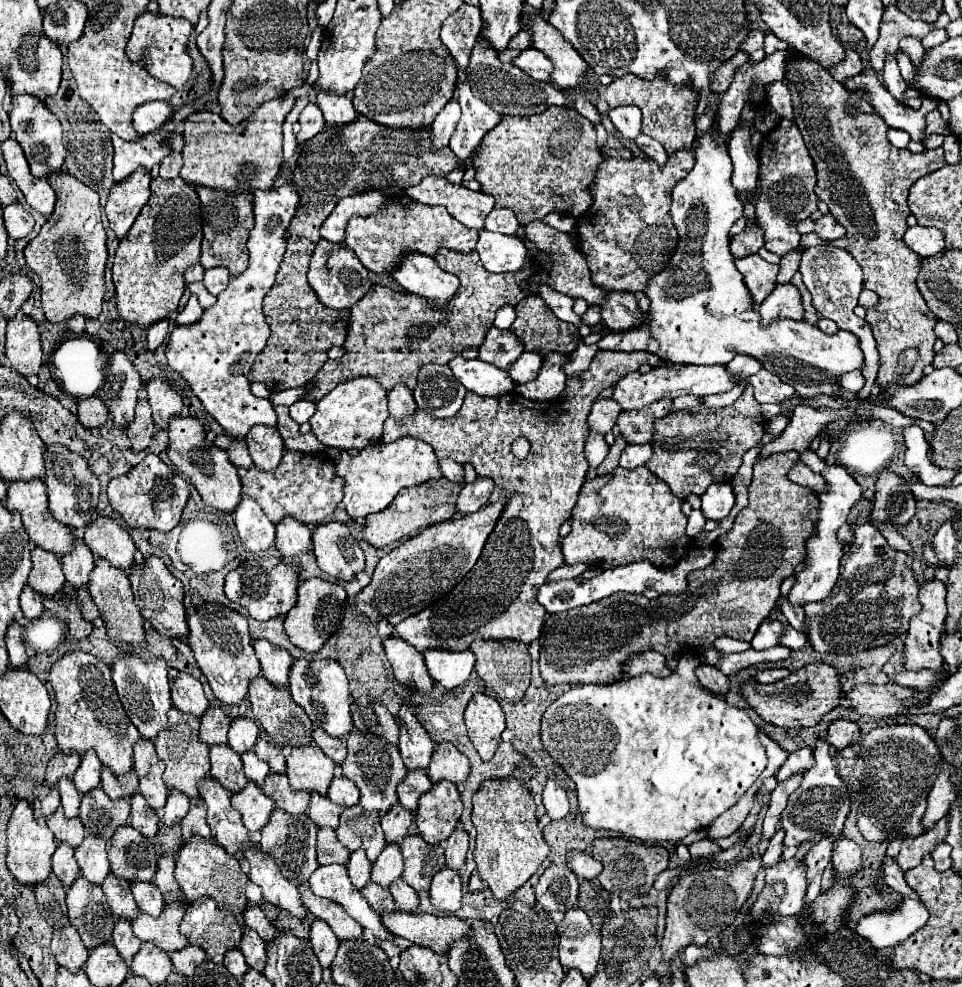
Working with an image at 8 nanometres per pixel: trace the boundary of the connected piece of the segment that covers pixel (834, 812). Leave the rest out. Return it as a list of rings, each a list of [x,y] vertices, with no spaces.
[[[818,741],[814,747],[816,765],[804,773],[804,779],[800,787],[790,795],[788,805],[780,817],[782,829],[786,831],[784,845],[802,845],[806,841],[814,841],[820,837],[834,837],[834,833],[842,833],[844,823],[850,813],[850,797],[848,797],[848,785],[838,775],[838,769],[834,765],[834,759],[830,755],[830,745],[826,741]]]

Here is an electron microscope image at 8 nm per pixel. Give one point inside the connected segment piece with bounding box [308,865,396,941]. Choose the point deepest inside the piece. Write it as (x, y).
(331, 882)

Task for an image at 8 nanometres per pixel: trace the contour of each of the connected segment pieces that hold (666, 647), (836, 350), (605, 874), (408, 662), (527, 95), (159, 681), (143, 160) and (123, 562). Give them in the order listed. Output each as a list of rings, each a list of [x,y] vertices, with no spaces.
[[[798,451],[776,453],[768,459],[754,463],[754,477],[750,483],[748,505],[738,513],[732,529],[720,537],[720,549],[712,565],[688,573],[688,591],[678,595],[660,595],[646,599],[636,593],[614,593],[590,605],[582,605],[564,613],[548,615],[540,635],[540,675],[546,685],[580,685],[580,683],[614,683],[618,675],[624,675],[624,665],[632,655],[644,651],[658,651],[666,657],[692,653],[704,657],[712,649],[718,637],[732,637],[752,641],[758,625],[774,609],[780,585],[786,577],[794,575],[794,567],[806,557],[806,541],[816,533],[818,497],[802,487],[794,485],[786,473],[798,465]]]
[[[718,113],[714,115],[712,127],[702,133],[700,141],[694,145],[694,157],[696,165],[692,171],[676,183],[672,191],[672,209],[670,215],[674,219],[674,225],[680,233],[680,243],[674,251],[674,257],[670,265],[652,277],[646,287],[646,295],[650,297],[650,313],[644,325],[636,329],[628,329],[622,333],[608,333],[598,341],[598,349],[608,351],[650,351],[656,353],[660,359],[676,363],[676,365],[726,365],[736,353],[746,353],[756,357],[764,369],[778,375],[784,383],[792,385],[798,393],[798,397],[810,399],[816,395],[830,395],[830,397],[842,397],[844,389],[838,385],[840,373],[848,373],[854,369],[864,367],[864,353],[860,349],[860,341],[850,331],[838,331],[836,335],[824,335],[818,327],[806,323],[806,321],[794,321],[794,319],[782,319],[774,321],[768,327],[760,327],[760,315],[750,301],[750,293],[742,281],[740,271],[734,265],[734,257],[730,255],[730,227],[744,215],[742,213],[742,201],[738,199],[738,191],[730,183],[732,175],[732,161],[728,155],[728,139],[726,135],[724,143],[718,143],[720,131],[718,131]]]
[[[596,839],[594,859],[604,865],[598,881],[610,893],[616,893],[622,901],[630,901],[640,895],[648,895],[658,873],[668,869],[668,849],[660,845],[642,845],[628,839]]]
[[[388,637],[384,641],[384,649],[398,683],[412,687],[420,695],[428,695],[432,691],[434,681],[430,681],[422,653],[398,637]]]
[[[480,37],[470,57],[468,81],[472,85],[474,95],[486,101],[496,113],[502,113],[502,115],[536,115],[546,111],[552,105],[566,105],[566,97],[562,95],[560,89],[556,89],[552,83],[534,81],[514,65],[510,67],[500,63],[498,53],[494,53],[494,49],[490,49],[490,45],[486,45],[486,41],[482,41]]]
[[[118,655],[112,665],[112,681],[116,685],[118,697],[124,705],[126,715],[136,725],[144,739],[154,741],[162,729],[168,725],[168,711],[172,707],[170,699],[170,685],[168,685],[168,671],[164,659],[150,659],[144,661],[134,655]]]
[[[154,131],[142,135],[138,141],[124,141],[116,133],[112,133],[114,143],[114,181],[120,183],[128,179],[138,167],[146,169],[148,173],[160,165],[160,161],[170,155],[170,147],[164,145],[166,131]]]
[[[98,517],[94,523],[90,523],[84,531],[84,543],[94,555],[110,561],[114,567],[130,575],[136,561],[136,545],[128,531],[122,529],[114,519]]]

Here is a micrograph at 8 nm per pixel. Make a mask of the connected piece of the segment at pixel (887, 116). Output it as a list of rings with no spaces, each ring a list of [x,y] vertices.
[[[864,69],[860,75],[852,77],[846,81],[846,87],[850,91],[856,89],[864,89],[866,97],[870,99],[870,103],[874,105],[876,113],[892,127],[892,129],[902,129],[906,131],[912,141],[922,143],[926,149],[934,149],[942,145],[944,135],[928,135],[926,129],[926,114],[937,109],[936,100],[925,97],[920,109],[910,109],[898,101],[892,99],[892,95],[886,91],[886,87],[878,81],[876,73],[872,69]]]

